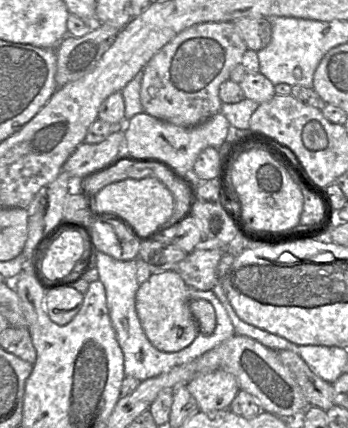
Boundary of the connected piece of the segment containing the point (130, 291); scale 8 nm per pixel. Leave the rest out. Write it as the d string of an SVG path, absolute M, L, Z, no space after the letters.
M98 251L96 253L96 268L99 273L98 280L104 285L106 290L107 307L110 319L116 333L117 341L123 352L123 370L125 376L132 376L140 382L158 376L175 366L188 363L198 358L236 334L227 312L212 290L200 291L187 286L189 301L192 299L204 299L213 306L216 315L215 330L211 335L198 333L193 342L180 351L160 351L154 347L147 338L136 311L136 294L140 286L136 278L137 260L119 261Z

